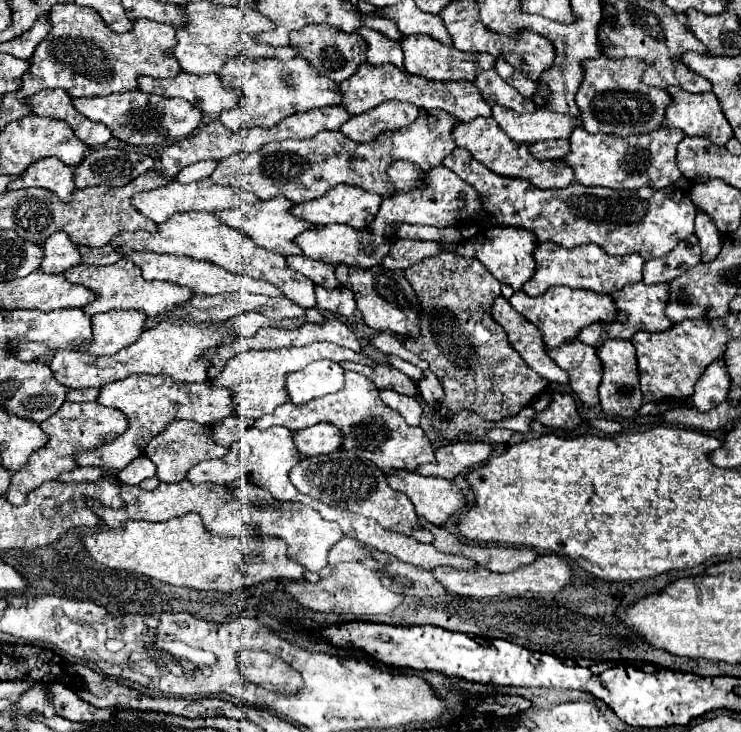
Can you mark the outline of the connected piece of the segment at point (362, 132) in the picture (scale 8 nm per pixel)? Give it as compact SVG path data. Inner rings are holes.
M386 100L384 104L372 108L370 112L352 116L340 130L354 142L370 142L380 132L408 126L410 122L416 120L416 116L418 116L416 106L402 104L396 100Z

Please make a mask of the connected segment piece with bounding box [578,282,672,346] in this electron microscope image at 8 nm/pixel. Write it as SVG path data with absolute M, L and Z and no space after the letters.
M630 284L624 290L612 294L616 298L616 322L594 322L578 332L578 340L588 344L588 346L600 346L608 338L632 338L634 332L638 330L648 330L648 332L662 332L672 326L672 322L664 314L664 302L668 300L668 284Z

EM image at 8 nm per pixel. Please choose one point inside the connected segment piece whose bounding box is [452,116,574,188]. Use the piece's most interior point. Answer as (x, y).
(482, 138)

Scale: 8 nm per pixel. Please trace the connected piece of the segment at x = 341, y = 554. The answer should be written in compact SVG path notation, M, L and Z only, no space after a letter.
M342 536L342 538L332 546L332 550L330 550L330 554L328 554L328 566L322 568L318 574L324 578L324 576L330 574L330 570L332 570L334 564L338 564L338 562L358 562L358 560L364 560L364 558L368 558L368 554L362 550L360 542L356 542L356 540L350 538L350 536Z

